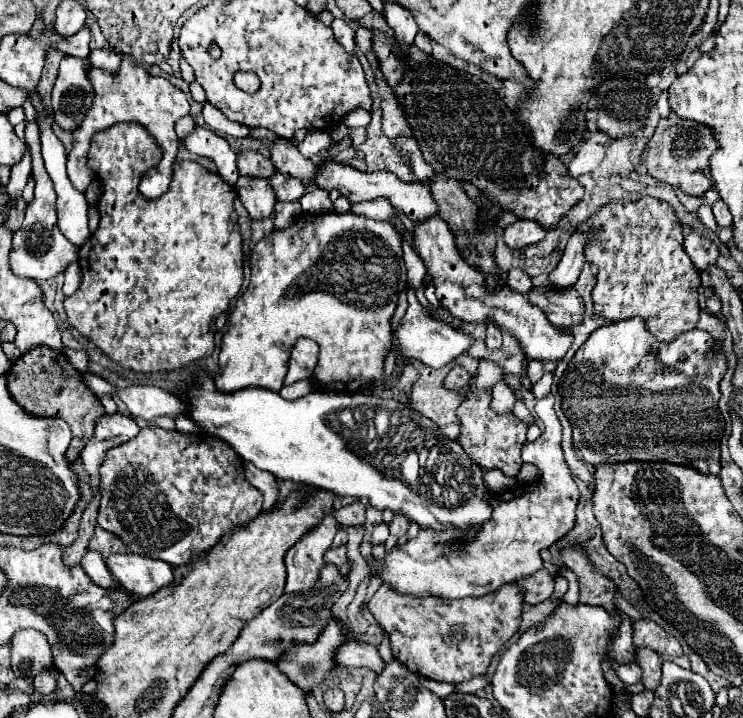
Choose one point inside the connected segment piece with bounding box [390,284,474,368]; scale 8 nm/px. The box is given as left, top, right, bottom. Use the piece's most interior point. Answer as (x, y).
(419, 336)

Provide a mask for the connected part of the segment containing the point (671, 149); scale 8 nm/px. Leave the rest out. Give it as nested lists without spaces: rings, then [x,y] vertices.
[[[670,114],[670,118],[660,120],[654,136],[648,140],[644,152],[640,154],[640,164],[646,168],[646,174],[650,178],[680,188],[690,196],[702,196],[706,190],[712,188],[708,156],[712,156],[714,150],[716,142],[712,142],[712,132],[708,132],[708,128],[692,120],[680,120],[676,114]]]

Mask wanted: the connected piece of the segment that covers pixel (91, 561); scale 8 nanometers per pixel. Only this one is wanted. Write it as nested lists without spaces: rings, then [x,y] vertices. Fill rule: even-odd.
[[[88,550],[88,552],[84,554],[80,566],[82,566],[82,570],[88,574],[88,578],[90,578],[92,582],[102,584],[102,588],[106,588],[106,590],[114,588],[114,586],[112,586],[112,582],[114,582],[114,580],[112,580],[112,574],[108,572],[108,568],[106,568],[104,558],[102,558],[100,552]]]

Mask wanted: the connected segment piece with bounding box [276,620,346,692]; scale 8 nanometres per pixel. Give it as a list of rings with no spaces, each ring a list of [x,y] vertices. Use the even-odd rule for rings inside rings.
[[[330,620],[314,644],[294,644],[276,664],[298,688],[306,692],[320,684],[326,674],[336,668],[334,652],[344,642],[346,634],[342,622]]]

